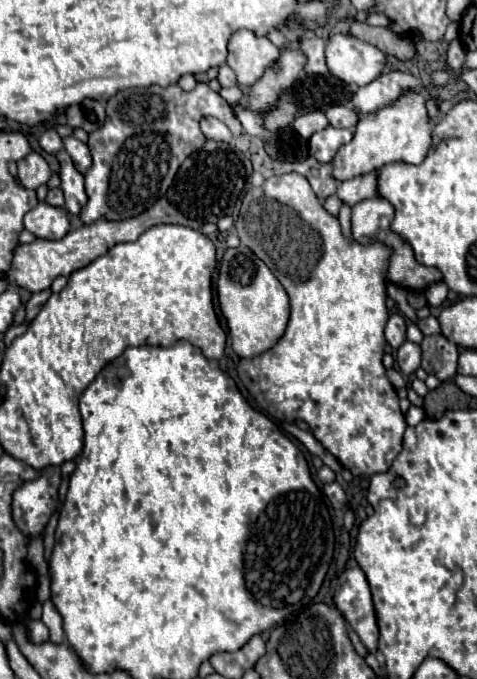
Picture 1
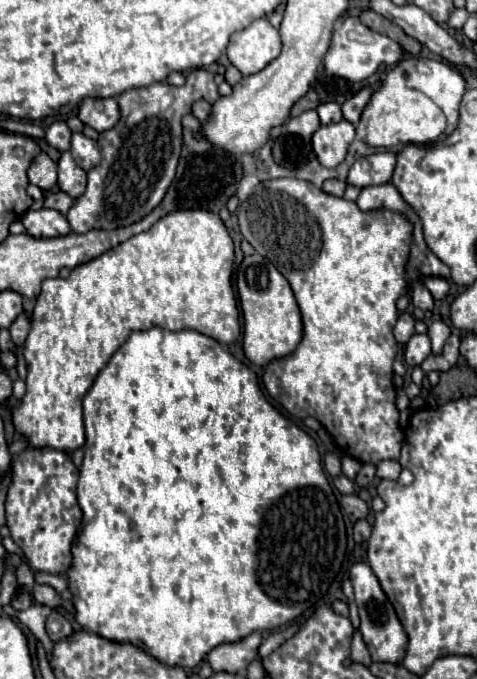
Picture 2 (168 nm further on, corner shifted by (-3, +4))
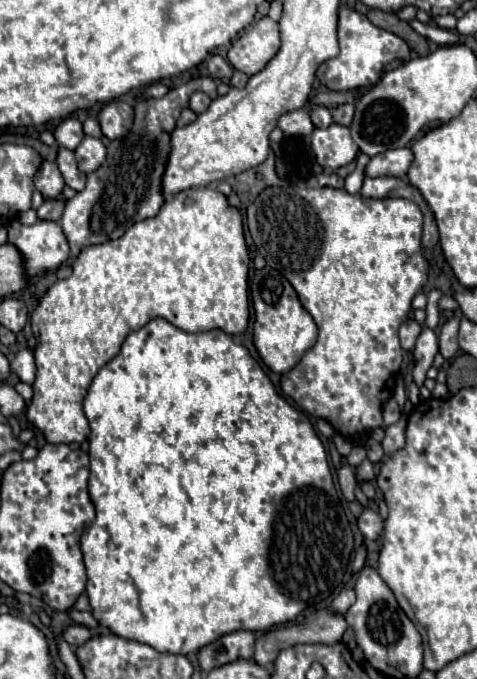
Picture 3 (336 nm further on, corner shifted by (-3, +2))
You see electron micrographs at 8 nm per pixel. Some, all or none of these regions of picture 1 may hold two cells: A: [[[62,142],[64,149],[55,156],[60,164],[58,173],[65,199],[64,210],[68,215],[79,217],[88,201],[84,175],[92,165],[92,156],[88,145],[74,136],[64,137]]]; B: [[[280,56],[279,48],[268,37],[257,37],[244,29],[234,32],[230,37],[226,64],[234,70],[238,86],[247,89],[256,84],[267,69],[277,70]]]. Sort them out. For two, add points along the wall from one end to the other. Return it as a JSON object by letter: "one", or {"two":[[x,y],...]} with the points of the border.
{"A":{"two":[[64,148],[71,158],[73,165],[84,174]]},"B":"one"}

